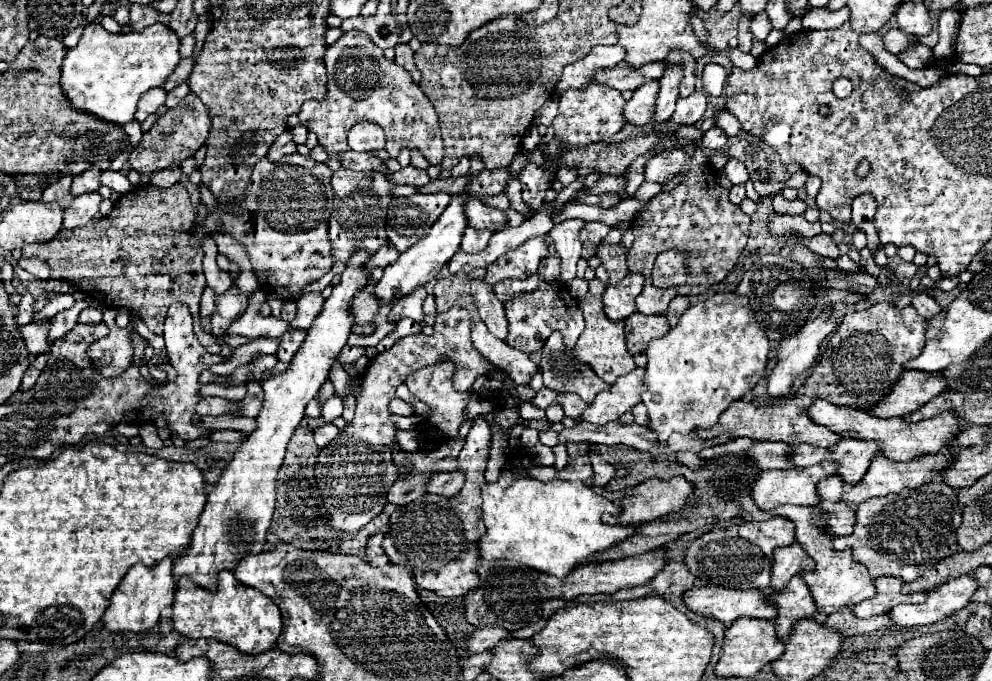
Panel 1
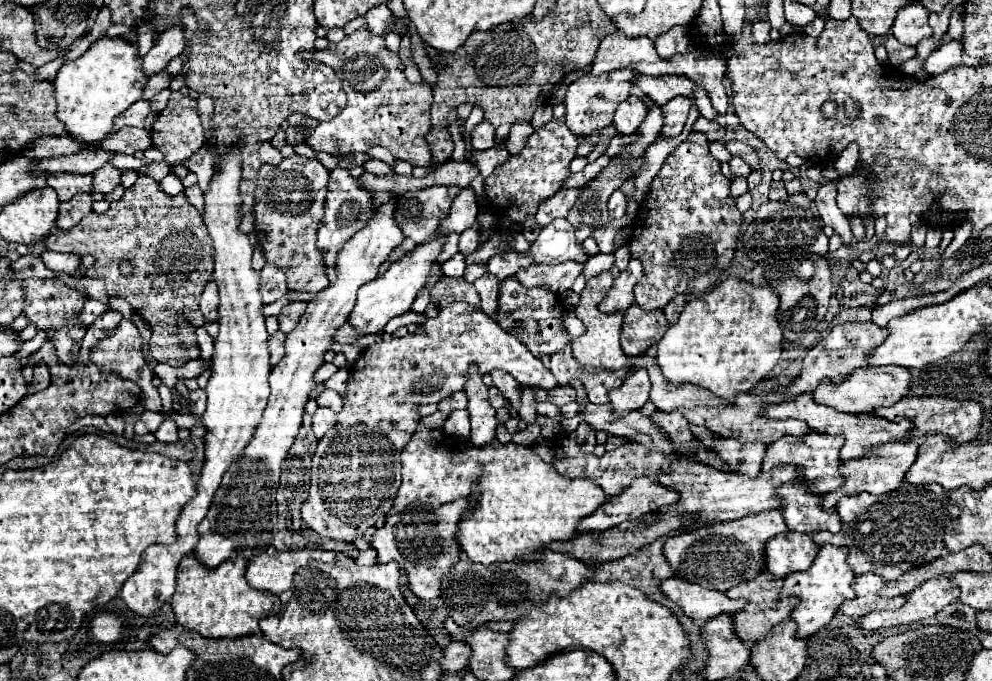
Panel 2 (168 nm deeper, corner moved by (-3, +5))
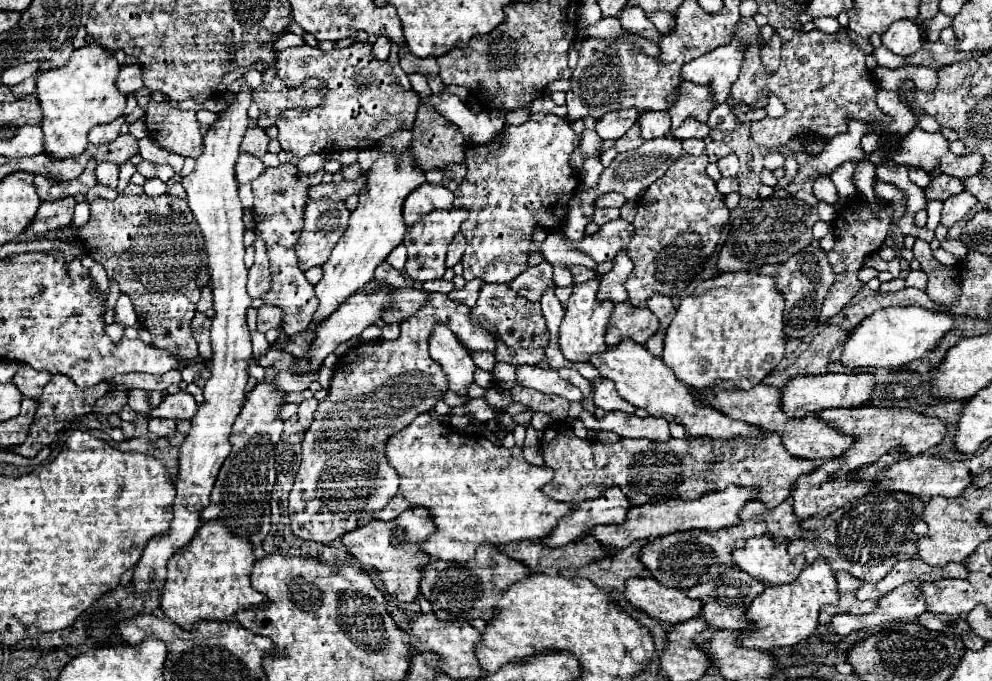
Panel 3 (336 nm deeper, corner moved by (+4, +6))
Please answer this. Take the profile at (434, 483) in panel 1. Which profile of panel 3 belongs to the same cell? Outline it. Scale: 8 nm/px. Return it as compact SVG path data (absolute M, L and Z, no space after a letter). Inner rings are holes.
M430 413L418 415L412 425L392 435L386 443L386 457L388 457L390 467L394 467L400 477L400 487L396 495L388 501L388 505L376 511L372 519L392 521L402 511L406 511L408 505L426 507L436 525L436 531L424 539L420 549L428 553L430 557L438 557L442 561L468 561L472 559L480 543L504 545L504 543L522 541L522 539L538 541L546 537L556 527L558 519L568 515L570 511L568 503L554 501L542 493L542 487L554 475L550 467L530 465L524 459L522 449L518 447L506 449L506 447L498 447L490 443L484 435L458 433L450 425L434 419Z

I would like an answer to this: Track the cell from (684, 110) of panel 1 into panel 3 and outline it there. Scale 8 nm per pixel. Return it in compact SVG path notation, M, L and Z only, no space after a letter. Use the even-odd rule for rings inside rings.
M646 111L638 115L640 135L642 139L656 139L664 137L670 131L670 113L668 111Z

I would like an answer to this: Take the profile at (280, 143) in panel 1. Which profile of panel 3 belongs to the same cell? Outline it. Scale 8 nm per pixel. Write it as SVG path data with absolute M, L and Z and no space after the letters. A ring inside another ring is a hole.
M240 155L236 161L236 181L238 185L254 181L264 171L264 165L254 155Z

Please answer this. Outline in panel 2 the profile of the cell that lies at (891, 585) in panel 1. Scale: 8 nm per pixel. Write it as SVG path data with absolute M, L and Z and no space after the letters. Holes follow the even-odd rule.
M861 574L855 578L853 590L855 590L855 600L845 602L841 606L841 612L851 616L851 618L861 618L873 610L897 610L899 606L903 606L903 600L907 600L907 596L895 596L895 598L883 598L879 596L879 590L885 586L887 582L877 576L877 574Z

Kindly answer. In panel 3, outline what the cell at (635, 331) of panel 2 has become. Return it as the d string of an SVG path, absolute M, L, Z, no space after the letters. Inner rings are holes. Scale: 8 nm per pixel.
M618 303L612 311L606 329L606 345L614 347L622 339L632 339L644 345L656 331L658 331L658 319L646 307Z

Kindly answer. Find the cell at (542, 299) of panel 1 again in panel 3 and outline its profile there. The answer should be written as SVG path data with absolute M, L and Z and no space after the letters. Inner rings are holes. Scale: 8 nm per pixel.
M504 283L482 285L476 305L472 307L472 321L482 325L496 337L496 359L510 365L538 365L544 359L544 349L548 345L546 319L540 313L538 301L528 301L516 295Z

